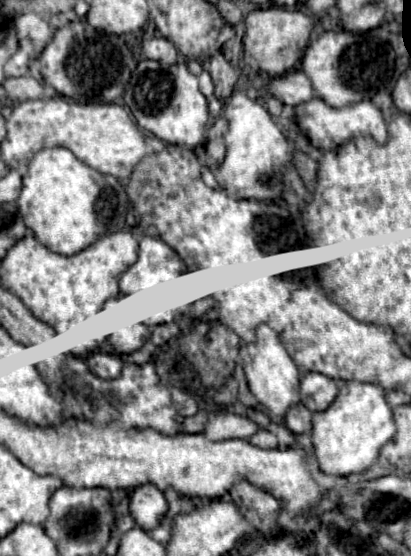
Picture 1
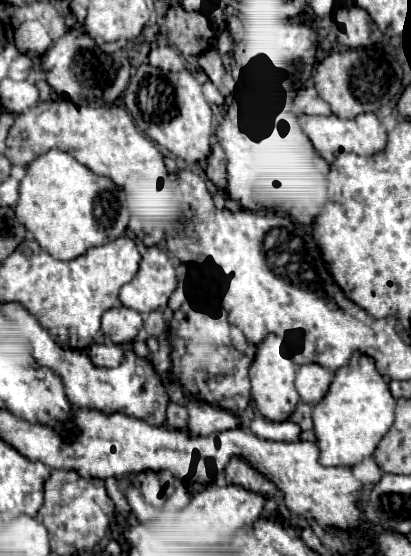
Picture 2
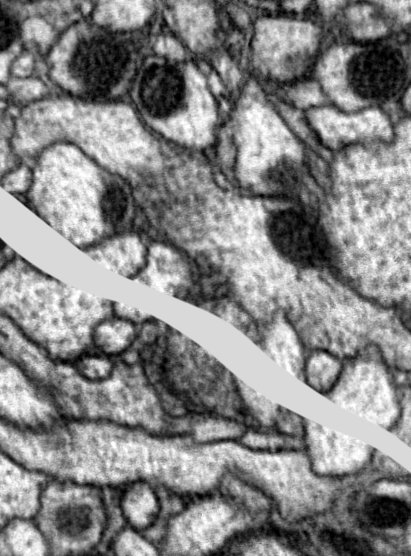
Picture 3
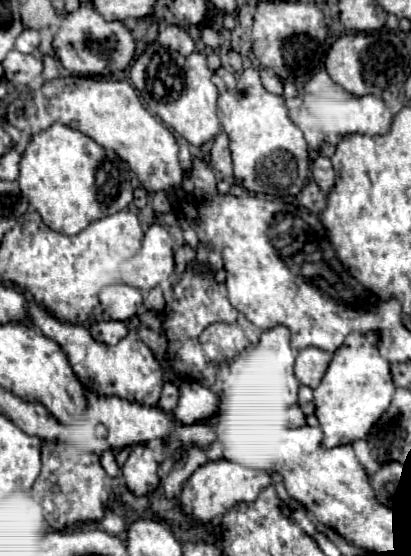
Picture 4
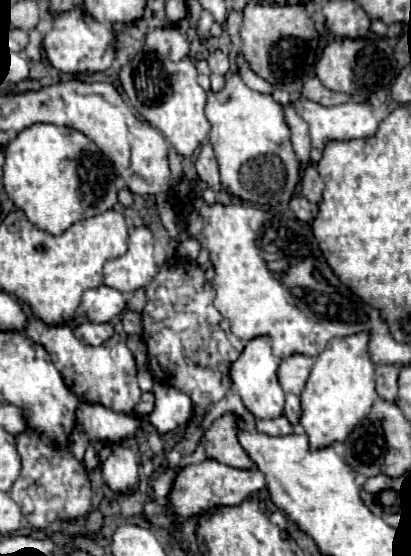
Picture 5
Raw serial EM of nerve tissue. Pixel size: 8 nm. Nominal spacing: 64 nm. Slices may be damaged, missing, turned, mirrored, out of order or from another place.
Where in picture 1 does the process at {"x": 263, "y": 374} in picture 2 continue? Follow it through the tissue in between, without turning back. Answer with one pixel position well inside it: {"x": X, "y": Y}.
{"x": 272, "y": 377}

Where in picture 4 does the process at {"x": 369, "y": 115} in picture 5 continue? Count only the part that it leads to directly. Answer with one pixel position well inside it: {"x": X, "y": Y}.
{"x": 368, "y": 116}

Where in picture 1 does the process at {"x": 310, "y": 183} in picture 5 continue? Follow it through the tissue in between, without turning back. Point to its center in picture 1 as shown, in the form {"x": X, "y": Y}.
{"x": 307, "y": 168}

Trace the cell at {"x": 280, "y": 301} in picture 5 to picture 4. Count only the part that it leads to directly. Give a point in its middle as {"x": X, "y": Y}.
{"x": 281, "y": 268}

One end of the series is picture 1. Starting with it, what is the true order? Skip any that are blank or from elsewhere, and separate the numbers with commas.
1, 3, 2, 4, 5

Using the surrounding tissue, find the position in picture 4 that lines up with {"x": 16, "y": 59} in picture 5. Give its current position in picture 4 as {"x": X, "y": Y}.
{"x": 28, "y": 58}

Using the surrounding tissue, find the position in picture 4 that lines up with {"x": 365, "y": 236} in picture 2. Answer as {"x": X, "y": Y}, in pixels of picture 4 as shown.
{"x": 368, "y": 220}

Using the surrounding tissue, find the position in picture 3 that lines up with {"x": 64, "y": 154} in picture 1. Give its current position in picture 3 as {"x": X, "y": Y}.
{"x": 73, "y": 151}

